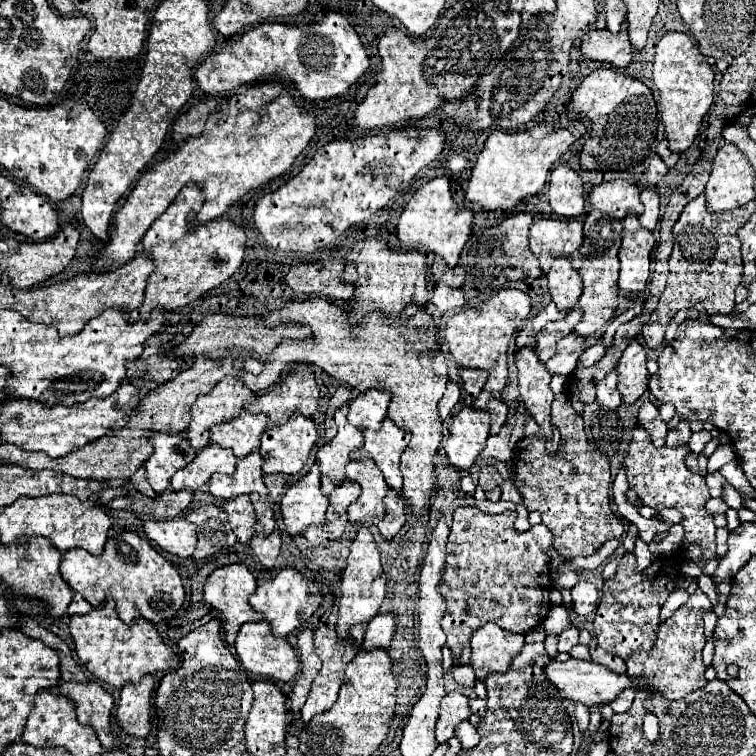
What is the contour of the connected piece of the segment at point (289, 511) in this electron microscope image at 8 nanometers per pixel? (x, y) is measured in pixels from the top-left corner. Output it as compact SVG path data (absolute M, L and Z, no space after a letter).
M313 466L285 492L281 500L285 532L289 536L297 536L309 526L323 526L327 504L327 496L321 494L321 472L317 466Z

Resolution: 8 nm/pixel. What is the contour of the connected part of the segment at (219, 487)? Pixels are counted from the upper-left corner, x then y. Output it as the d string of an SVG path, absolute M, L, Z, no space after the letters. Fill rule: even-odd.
M251 452L251 456L245 456L243 460L237 462L237 470L233 476L225 474L215 474L209 480L209 490L215 498L219 500L229 500L241 494L253 494L257 492L259 496L267 496L267 488L263 484L263 458L259 452Z

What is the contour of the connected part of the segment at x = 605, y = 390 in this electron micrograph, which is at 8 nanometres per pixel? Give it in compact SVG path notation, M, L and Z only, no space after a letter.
M615 370L605 376L605 380L597 388L597 404L601 410L615 410L621 404L621 396L617 392L617 376Z

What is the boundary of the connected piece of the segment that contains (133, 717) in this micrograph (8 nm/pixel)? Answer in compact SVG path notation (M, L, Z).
M147 674L141 678L139 686L125 684L121 688L121 698L117 706L115 720L123 732L131 736L145 738L149 734L151 710L153 710L153 692L155 692L155 676Z

